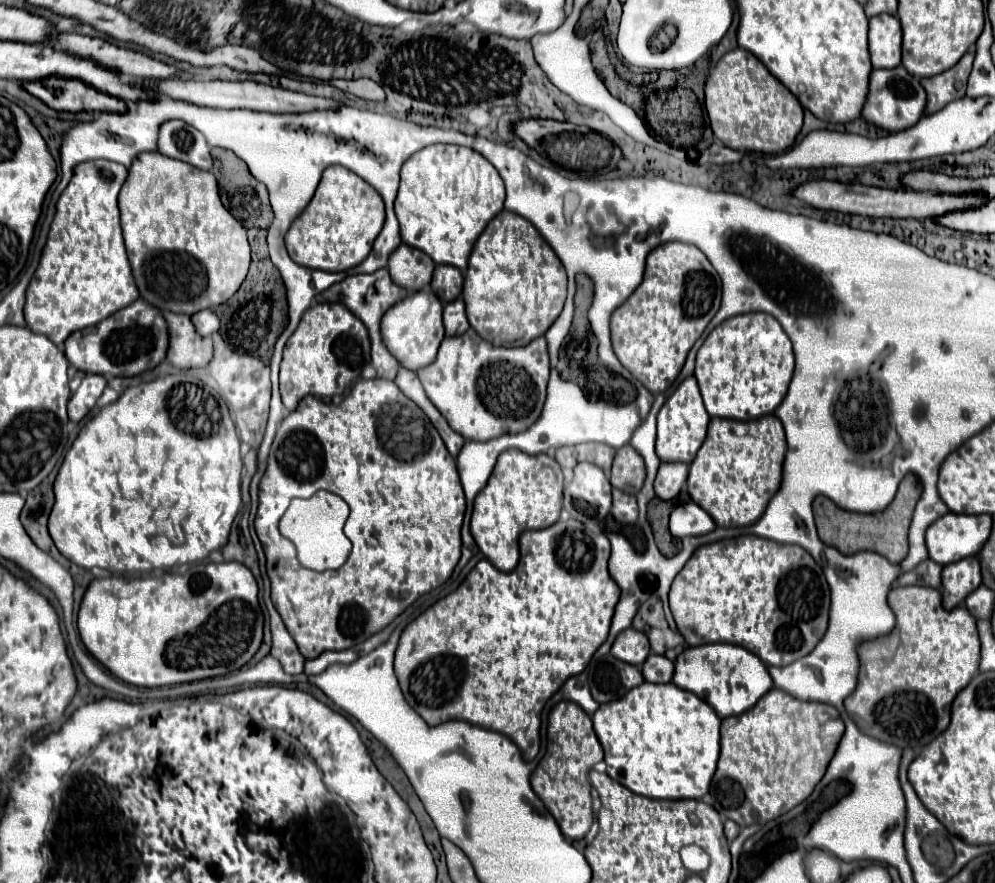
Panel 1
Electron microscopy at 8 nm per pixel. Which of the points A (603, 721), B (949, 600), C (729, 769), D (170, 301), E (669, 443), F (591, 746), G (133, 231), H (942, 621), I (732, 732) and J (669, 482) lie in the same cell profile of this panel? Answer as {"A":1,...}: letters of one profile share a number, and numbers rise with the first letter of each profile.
{"A":1,"B":2,"C":3,"D":4,"E":5,"F":6,"G":4,"H":7,"I":3,"J":8}

